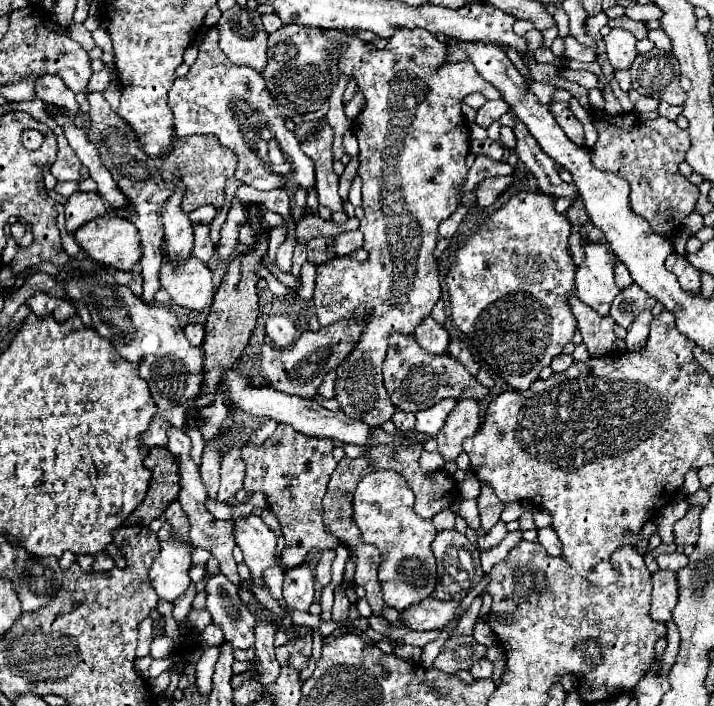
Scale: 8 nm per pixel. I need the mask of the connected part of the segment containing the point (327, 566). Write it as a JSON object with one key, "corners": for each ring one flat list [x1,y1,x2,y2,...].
{"corners":[[323,551,315,565,315,579,325,587,331,581,331,563,335,559,335,551]]}

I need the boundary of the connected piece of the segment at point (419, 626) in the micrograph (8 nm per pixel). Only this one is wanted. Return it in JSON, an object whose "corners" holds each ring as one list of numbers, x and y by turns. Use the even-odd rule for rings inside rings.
{"corners":[[427,597,419,605,403,611,401,619,407,621,409,629,429,631,429,629,443,629,459,615,461,615,461,603]]}

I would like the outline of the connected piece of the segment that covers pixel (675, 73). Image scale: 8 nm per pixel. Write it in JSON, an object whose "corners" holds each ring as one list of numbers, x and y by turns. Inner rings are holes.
{"corners":[[651,49,649,53,637,55,637,59,631,65,631,81,633,81,633,89,637,89,643,95,653,95,659,101,665,101,669,105,683,105,687,95,679,85,679,61,675,59,675,55,671,51,663,51,663,49]]}

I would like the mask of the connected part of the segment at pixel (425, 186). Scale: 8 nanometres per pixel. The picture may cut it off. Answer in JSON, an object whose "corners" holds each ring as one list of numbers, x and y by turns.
{"corners":[[395,29,395,33,387,39,387,45,385,49,375,49,375,47,369,47,369,43,365,43,363,39,357,39,357,37,351,37,349,39,349,47,345,51,345,59,339,61,339,71,343,75,347,75,349,79,355,79,355,83,359,85,359,91,365,95,365,107,363,111,353,119,353,127,351,131,355,133,355,137,359,139,359,179,363,183,363,209,365,209,365,217,361,219,361,225,359,225,359,231,363,233,365,241,363,241,363,249,369,253,369,259,359,263,347,256,335,257,323,265,317,267,317,279,315,279,315,295,313,295,313,303,315,303,315,309,317,309,317,318,321,327,327,327,335,321,343,321,343,319,351,319,355,315,355,311,361,307,361,305,369,305,371,313,367,317,367,325,363,327,363,333,361,333,361,339,357,341,357,345,353,347,351,355,347,355,347,359,337,367,337,381,335,381,335,399,339,401,341,405,341,411,347,415,347,417,355,417,355,419,363,419,365,423,377,427,381,425,383,421,391,419,395,407,383,387,383,373,381,373,381,367,383,367,383,361,387,357,387,349,389,349,389,337,393,333,401,333,401,335,413,335,417,325,427,317,431,315,431,309,433,305,439,301,441,297,441,283,439,283,439,271,437,271,437,265,435,265,435,257,433,257,433,249,435,249,435,239,437,239,437,225,447,219,459,205,459,187,461,183,465,181,467,177,467,165,465,165,465,159,467,159,467,153,469,153,469,125,461,113,461,99,467,97,469,93,473,91,479,91,481,95,485,95,485,99,501,99,501,91,497,87,491,87,491,83,487,83,473,67,473,63,469,61,459,61,459,63,449,63,447,61,447,47,445,43,441,43,435,35,431,35,429,31,423,31,423,29]]}

